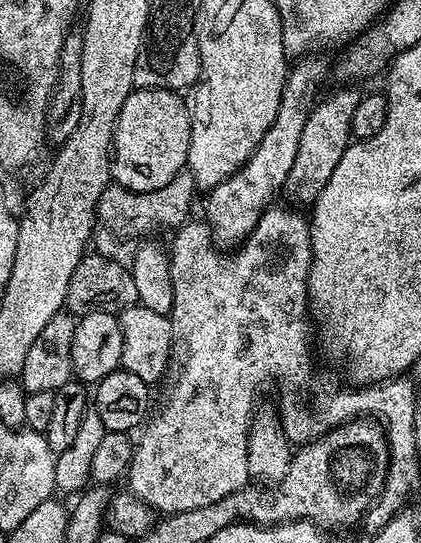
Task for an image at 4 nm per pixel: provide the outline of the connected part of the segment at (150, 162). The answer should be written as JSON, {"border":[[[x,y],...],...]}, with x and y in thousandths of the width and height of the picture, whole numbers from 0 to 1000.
{"border":[[[323,162],[297,182],[264,258],[271,339],[328,355],[373,352],[437,317],[454,247],[454,203],[411,164]]]}

